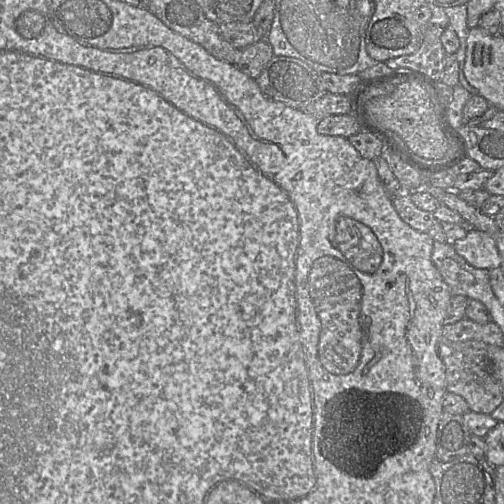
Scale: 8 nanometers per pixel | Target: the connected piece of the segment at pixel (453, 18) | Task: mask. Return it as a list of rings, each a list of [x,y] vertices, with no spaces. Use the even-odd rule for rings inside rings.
[[[467,4],[444,9],[449,18],[449,26],[456,32],[460,41],[460,47],[455,55],[459,62],[459,84],[469,93],[475,94],[477,90],[467,81],[464,74],[464,64],[467,50],[467,38],[469,28],[467,24]]]

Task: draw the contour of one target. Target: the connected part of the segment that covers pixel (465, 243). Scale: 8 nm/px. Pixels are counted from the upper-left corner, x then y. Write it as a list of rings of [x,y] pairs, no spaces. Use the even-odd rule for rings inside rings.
[[[471,230],[453,246],[456,252],[475,268],[491,270],[501,266],[496,241],[484,231]]]

